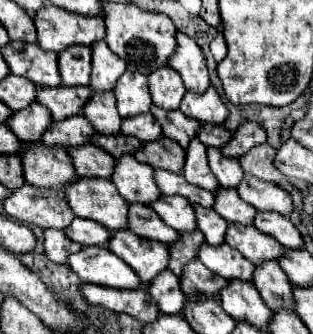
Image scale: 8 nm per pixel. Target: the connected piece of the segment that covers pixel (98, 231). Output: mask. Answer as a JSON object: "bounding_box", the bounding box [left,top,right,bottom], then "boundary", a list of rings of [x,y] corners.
{"bounding_box":[64,218,110,246],"boundary":[[[74,218],[64,232],[72,242],[82,246],[106,246],[110,240],[110,232],[102,224],[86,218]]]}

